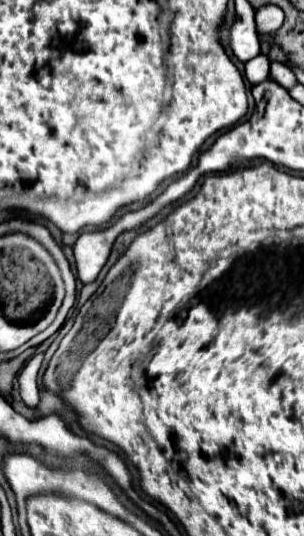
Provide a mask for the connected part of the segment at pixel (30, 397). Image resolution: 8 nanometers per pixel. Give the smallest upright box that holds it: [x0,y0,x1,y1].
[17,354,43,408]

